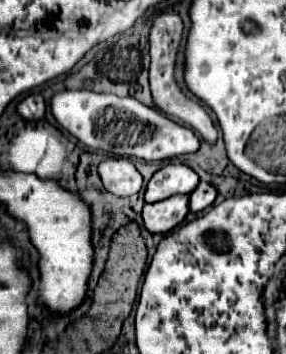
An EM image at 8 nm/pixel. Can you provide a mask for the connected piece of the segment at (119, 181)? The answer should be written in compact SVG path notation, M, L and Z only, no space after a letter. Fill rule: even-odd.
M111 157L99 165L99 175L103 181L103 187L117 195L117 197L129 197L139 193L143 185L143 177L137 171L137 167L129 159L117 159Z

